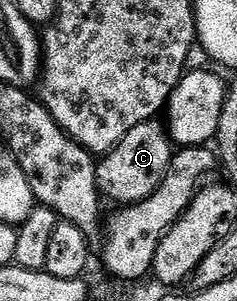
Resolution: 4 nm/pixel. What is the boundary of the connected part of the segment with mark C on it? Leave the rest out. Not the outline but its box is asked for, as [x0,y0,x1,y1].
[97,120,175,207]

